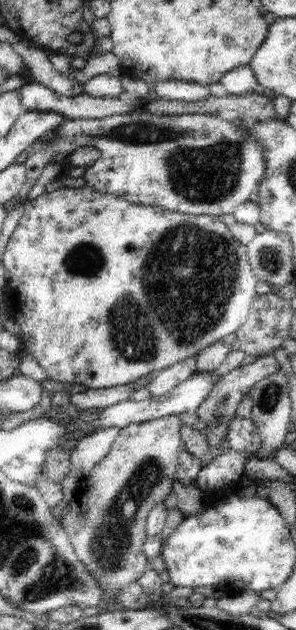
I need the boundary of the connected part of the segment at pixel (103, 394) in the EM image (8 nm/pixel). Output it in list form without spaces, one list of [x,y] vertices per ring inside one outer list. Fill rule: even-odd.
[[[135,384],[116,385],[111,387],[103,387],[103,389],[85,389],[69,395],[71,404],[84,410],[98,409],[99,407],[109,407],[121,401],[133,398],[133,393],[138,389]]]

